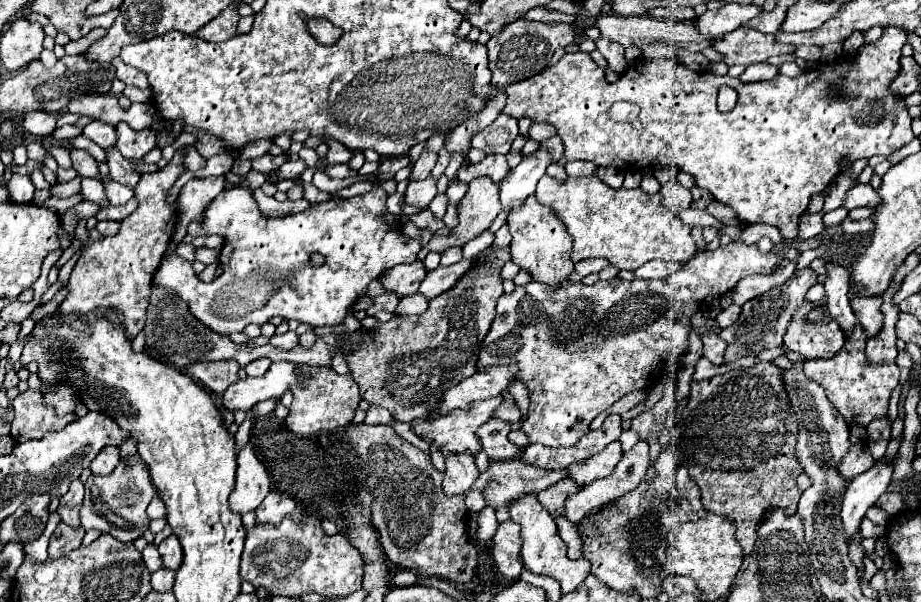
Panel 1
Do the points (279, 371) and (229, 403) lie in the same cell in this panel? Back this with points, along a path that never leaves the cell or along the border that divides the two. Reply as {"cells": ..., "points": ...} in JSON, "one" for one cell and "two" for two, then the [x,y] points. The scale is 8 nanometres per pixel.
{"cells":"one","points":[[270,387]]}

